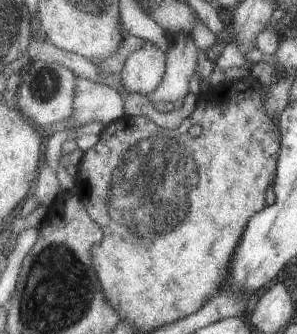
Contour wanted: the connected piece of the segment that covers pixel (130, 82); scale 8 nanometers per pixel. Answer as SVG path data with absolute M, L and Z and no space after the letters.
M151 42L129 54L118 73L121 90L125 93L150 94L161 81L166 68L166 55Z

